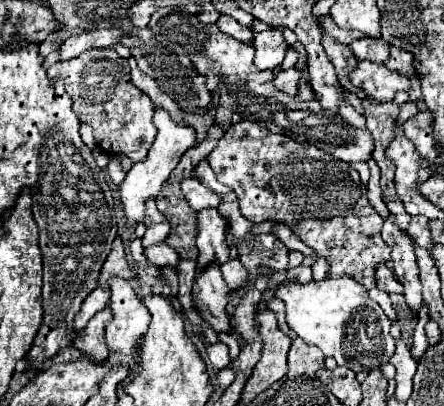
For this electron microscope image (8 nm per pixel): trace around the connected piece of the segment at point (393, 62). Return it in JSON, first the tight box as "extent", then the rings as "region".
{"extent":[385,47,415,77],"region":[[[391,47],[391,53],[389,53],[389,59],[385,61],[385,65],[387,65],[387,69],[397,71],[397,73],[407,75],[407,77],[413,77],[415,75],[413,55],[409,51],[399,49],[399,47]]]}

